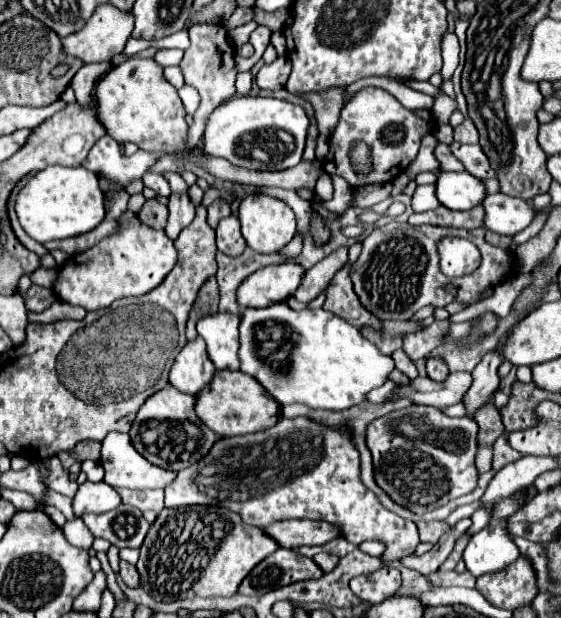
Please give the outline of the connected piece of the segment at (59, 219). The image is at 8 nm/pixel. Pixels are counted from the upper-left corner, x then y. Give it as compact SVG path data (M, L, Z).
M52 165L36 173L16 199L16 213L24 231L40 243L88 233L104 219L104 191L98 177L84 167Z

